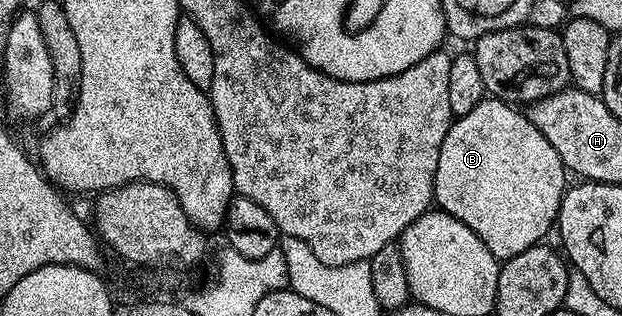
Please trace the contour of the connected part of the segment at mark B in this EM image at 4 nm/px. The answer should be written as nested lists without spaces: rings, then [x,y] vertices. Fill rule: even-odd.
[[[484,99],[468,115],[454,117],[448,135],[440,143],[440,159],[436,163],[434,200],[443,213],[472,227],[476,235],[499,259],[515,257],[528,247],[545,242],[555,228],[560,203],[568,188],[568,170],[562,165],[556,147],[536,131],[536,127],[513,104]]]

